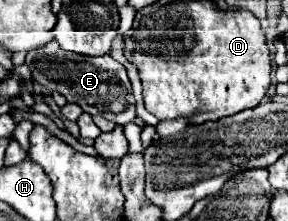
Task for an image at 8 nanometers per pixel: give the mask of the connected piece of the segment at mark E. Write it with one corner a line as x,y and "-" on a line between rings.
53,39
45,47
29,51
27,65
31,69
33,81
41,83
49,91
59,91
61,95
67,97
67,101
75,101
89,115
103,115
105,119
109,115
109,121
119,125
127,125
137,117
135,97
131,91
131,81
127,77
127,71
121,63
111,59
109,53
97,59
89,59
85,55
73,55
69,51
61,51
57,41

